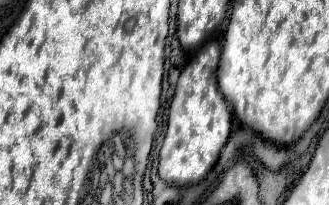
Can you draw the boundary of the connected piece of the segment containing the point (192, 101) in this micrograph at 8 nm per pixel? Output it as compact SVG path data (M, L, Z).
M216 40L206 42L180 74L168 112L168 130L160 148L160 166L158 166L160 178L168 184L188 186L202 182L204 176L216 164L220 150L230 136L232 114L216 84L220 50L222 50L220 42Z

